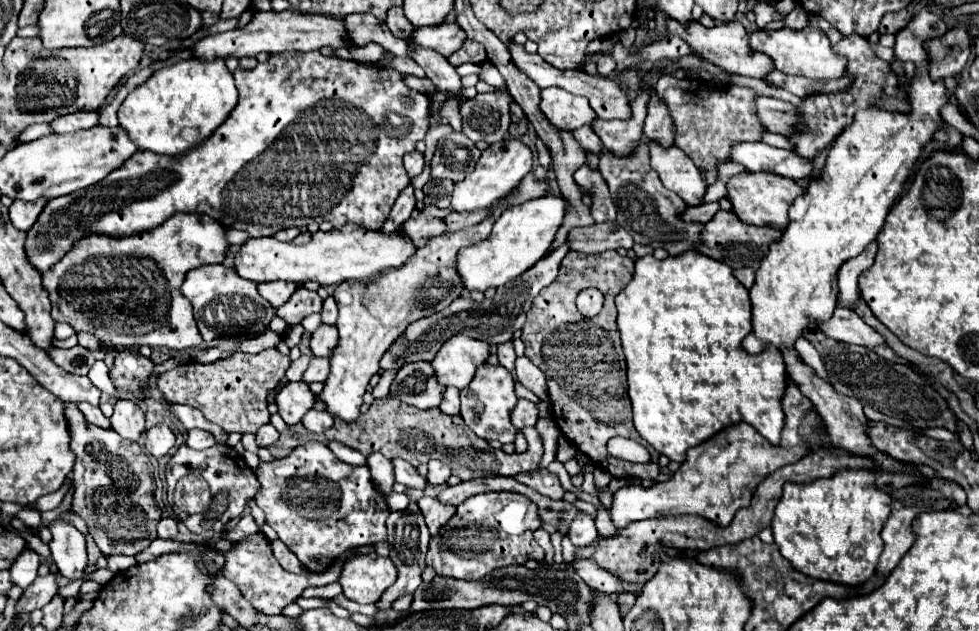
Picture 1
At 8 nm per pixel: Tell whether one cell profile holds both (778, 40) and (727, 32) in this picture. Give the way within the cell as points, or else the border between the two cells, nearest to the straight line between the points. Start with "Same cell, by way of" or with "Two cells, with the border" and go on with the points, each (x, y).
Two cells, with the border (749, 33), (749, 40), (752, 49), (755, 49), (756, 51), (761, 51), (763, 54), (769, 55), (774, 60), (775, 70)

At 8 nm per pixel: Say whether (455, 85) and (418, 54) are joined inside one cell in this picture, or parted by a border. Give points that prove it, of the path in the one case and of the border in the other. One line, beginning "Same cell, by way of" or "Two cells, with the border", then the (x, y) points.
Same cell, by way of (453, 81)

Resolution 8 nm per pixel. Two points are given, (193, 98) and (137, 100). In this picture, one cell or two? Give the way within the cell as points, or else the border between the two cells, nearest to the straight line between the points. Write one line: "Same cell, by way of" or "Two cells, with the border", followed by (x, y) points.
Same cell, by way of (166, 91)

